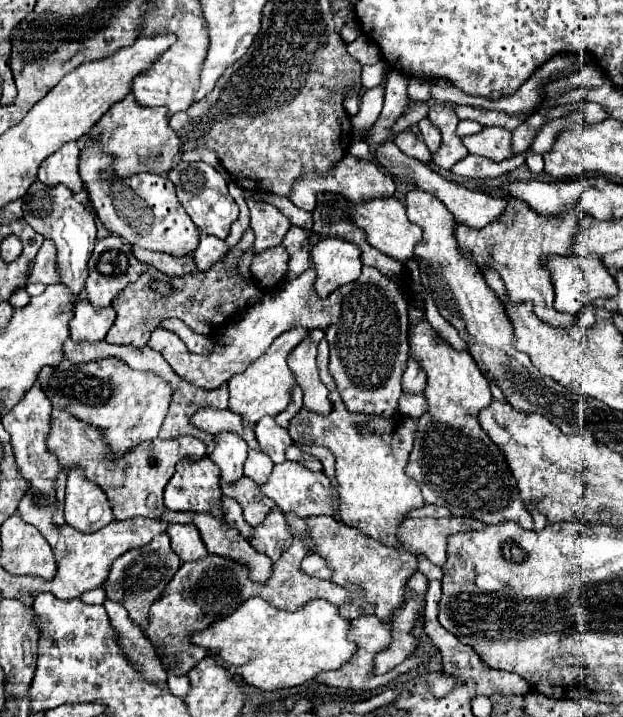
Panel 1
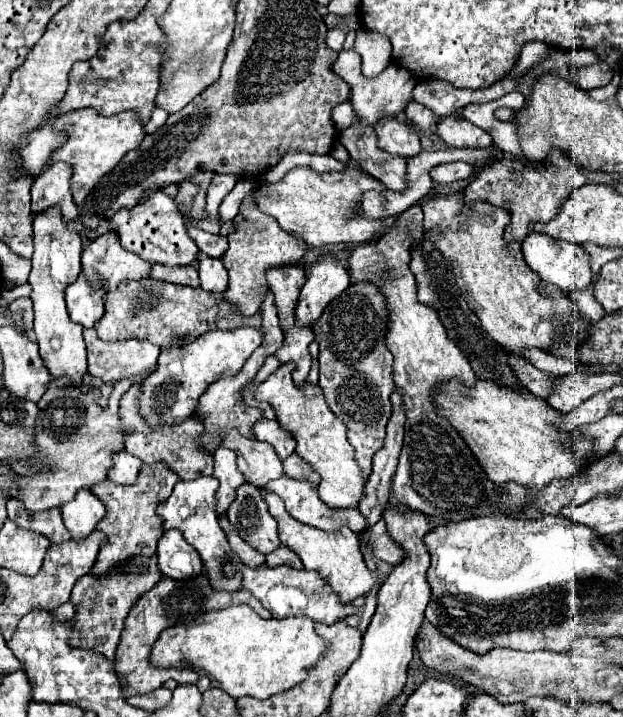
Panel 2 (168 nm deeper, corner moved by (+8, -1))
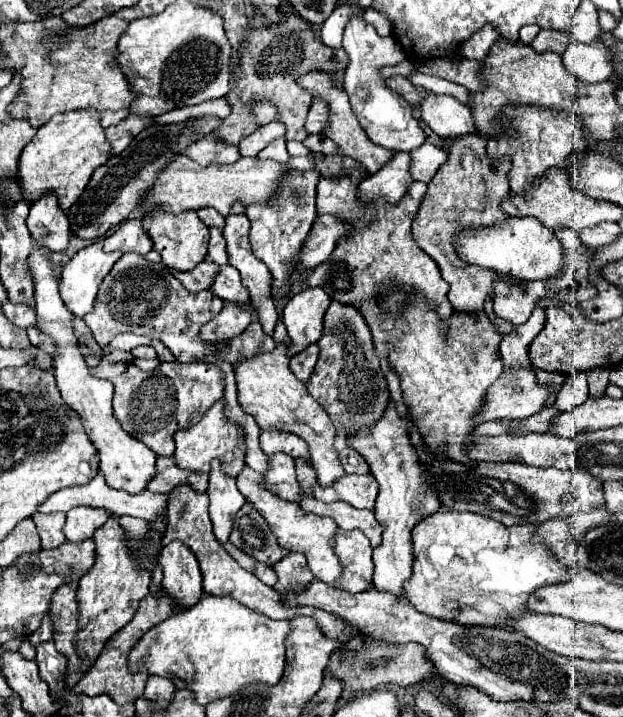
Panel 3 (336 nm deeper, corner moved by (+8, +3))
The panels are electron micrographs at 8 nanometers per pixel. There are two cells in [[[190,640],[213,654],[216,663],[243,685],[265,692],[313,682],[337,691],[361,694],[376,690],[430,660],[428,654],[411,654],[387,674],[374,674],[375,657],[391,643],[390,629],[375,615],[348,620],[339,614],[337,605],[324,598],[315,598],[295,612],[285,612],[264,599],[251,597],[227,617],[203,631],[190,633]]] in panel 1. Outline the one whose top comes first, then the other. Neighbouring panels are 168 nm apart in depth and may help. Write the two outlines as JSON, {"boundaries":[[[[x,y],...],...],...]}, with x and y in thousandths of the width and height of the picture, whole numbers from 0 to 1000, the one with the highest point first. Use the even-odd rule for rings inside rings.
{"boundaries":[[[[403,833],[387,842],[377,854],[345,866],[326,880],[305,883],[310,900],[318,900],[347,916],[347,925],[364,933],[369,941],[393,957],[406,957],[417,964],[437,965],[474,960],[498,953],[515,937],[544,933],[570,912],[570,895],[555,890],[562,865],[543,854],[543,845],[520,834],[506,834],[474,854],[457,854],[433,844],[424,835]]],[[[579,858],[571,863],[562,865],[562,876],[559,876],[559,884],[555,887],[563,895],[570,895],[570,912],[563,916],[563,921],[555,926],[547,927],[544,933],[535,936],[515,937],[510,943],[506,943],[499,951],[514,954],[515,957],[530,957],[541,964],[559,965],[568,968],[567,964],[576,964],[570,968],[579,968],[604,962],[615,955],[628,951],[642,941],[653,940],[661,933],[676,930],[673,925],[685,925],[690,921],[687,912],[660,912],[653,921],[647,922],[647,926],[639,927],[637,932],[629,933],[621,940],[604,941],[600,940],[600,921],[607,915],[608,909],[615,909],[615,905],[621,904],[628,897],[628,881],[623,873],[608,865],[602,858]]]]}

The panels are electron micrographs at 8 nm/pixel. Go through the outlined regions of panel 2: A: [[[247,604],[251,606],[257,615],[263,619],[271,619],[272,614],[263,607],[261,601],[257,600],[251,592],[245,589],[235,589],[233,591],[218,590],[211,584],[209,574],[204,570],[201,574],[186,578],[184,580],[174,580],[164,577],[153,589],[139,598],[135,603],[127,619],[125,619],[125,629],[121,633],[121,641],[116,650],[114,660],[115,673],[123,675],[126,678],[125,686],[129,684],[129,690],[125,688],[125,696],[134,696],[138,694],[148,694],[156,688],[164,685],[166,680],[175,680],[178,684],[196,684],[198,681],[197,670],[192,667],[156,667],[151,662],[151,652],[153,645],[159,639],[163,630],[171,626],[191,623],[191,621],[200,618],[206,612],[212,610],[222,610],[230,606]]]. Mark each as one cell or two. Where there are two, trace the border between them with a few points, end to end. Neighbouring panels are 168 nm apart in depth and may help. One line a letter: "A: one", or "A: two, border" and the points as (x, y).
A: one

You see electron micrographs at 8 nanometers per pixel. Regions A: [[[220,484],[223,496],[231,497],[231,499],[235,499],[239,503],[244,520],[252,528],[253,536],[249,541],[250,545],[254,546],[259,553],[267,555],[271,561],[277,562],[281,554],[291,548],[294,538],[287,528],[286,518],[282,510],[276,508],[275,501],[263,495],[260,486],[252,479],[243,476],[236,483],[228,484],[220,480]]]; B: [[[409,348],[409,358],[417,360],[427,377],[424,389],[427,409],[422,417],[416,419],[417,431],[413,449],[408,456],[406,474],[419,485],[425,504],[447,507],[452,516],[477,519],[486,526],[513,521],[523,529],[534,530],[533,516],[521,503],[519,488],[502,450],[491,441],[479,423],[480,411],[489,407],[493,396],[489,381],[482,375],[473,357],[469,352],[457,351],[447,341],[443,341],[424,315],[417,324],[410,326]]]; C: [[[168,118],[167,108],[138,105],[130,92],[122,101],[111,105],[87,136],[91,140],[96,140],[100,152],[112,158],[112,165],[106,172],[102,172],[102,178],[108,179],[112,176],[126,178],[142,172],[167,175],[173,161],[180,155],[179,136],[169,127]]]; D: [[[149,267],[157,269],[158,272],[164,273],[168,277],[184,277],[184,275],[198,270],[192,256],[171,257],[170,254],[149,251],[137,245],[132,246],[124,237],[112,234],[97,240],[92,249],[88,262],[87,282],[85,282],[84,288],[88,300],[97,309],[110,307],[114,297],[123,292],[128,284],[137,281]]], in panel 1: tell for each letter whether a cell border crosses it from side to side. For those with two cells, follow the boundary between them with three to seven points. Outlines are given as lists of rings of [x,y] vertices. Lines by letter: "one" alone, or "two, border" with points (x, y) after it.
A: two, border (275, 508), (260, 524), (252, 528)
B: one
C: one
D: two, border (132, 246), (132, 254), (148, 267)

